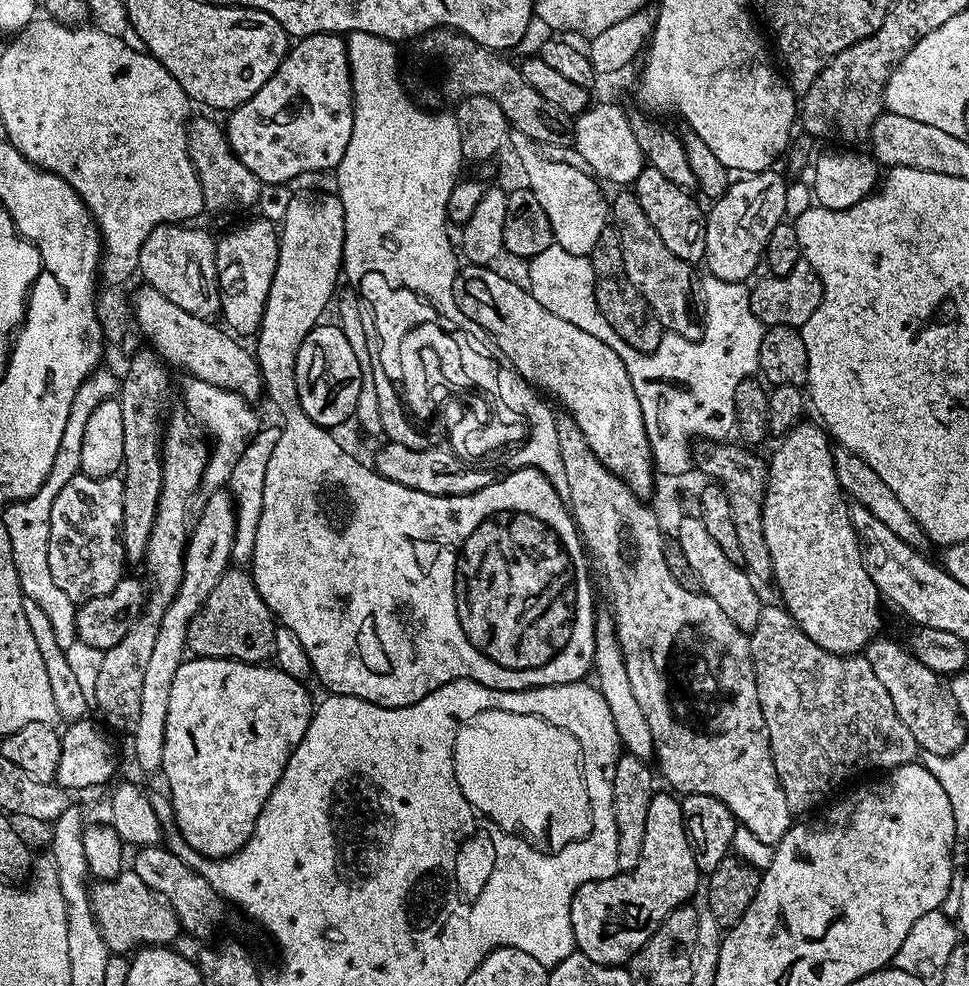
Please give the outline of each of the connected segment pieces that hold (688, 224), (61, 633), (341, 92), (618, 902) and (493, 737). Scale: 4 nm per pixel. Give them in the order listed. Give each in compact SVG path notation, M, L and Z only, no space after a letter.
M645 166L642 174L638 174L634 191L638 198L638 204L642 206L642 214L646 214L646 218L650 218L650 226L654 226L654 230L658 230L658 238L662 238L662 242L666 242L666 247L673 254L678 254L678 258L682 258L686 263L696 266L701 263L706 254L706 212L698 201L692 197L693 193L686 188L679 188L659 170Z
M101 366L78 386L78 394L74 394L74 402L70 406L70 418L66 418L66 430L62 430L62 442L58 445L58 454L54 454L54 466L50 466L50 474L46 474L46 482L38 486L38 494L25 500L9 503L3 509L2 522L6 526L6 534L10 534L10 546L14 554L14 566L18 574L18 582L24 598L30 599L41 607L43 613L50 618L51 629L60 647L66 649L73 646L76 638L77 605L66 598L63 590L58 590L54 578L50 575L50 509L54 507L54 498L58 498L62 486L70 482L80 472L82 462L82 437L86 430L86 418L90 418L94 406L104 400L111 400L118 392L118 376L107 372Z
M334 32L302 36L289 47L284 61L262 90L227 113L228 145L242 164L260 179L261 185L288 184L307 172L335 170L346 154L346 146L350 146L350 134L354 130L353 107L352 65L348 63L345 37Z
M668 790L664 792L657 791L650 802L650 811L646 814L646 842L642 842L642 858L638 858L638 866L634 866L634 870L629 872L619 871L615 876L606 878L605 880L591 880L586 882L576 891L570 906L570 922L574 930L574 938L576 939L576 948L586 954L586 958L594 958L594 962L599 964L615 964L617 966L624 966L631 961L635 956L636 951L642 946L646 946L646 942L658 930L658 926L662 926L662 922L669 916L676 908L681 908L683 904L689 903L693 898L692 895L696 892L696 887L701 887L702 873L698 870L698 866L694 862L695 848L692 847L692 841L688 838L688 830L684 826L684 806L679 799L675 800L673 793Z
M487 708L474 714L474 718L460 725L452 751L452 765L466 800L503 832L523 834L536 842L545 840L549 844L545 845L552 850L585 840L592 832L592 807L590 794L586 794L578 738L574 738L574 734L565 728L546 722L541 716L514 714L510 710L497 708Z

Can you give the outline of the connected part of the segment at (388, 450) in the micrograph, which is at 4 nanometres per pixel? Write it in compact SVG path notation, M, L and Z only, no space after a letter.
M388 442L385 445L385 448L380 448L376 452L376 461L374 461L376 472L390 482L398 482L402 486L406 486L413 493L461 496L490 486L494 479L493 473L488 473L484 468L467 468L469 465L449 451L447 447L444 449L429 446L419 452L402 444Z

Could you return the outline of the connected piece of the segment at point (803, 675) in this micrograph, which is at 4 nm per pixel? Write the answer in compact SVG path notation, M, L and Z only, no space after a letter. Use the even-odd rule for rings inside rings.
M765 603L761 607L758 626L750 633L750 643L758 698L772 747L772 761L793 814L808 812L815 804L823 805L835 788L842 787L847 780L863 772L876 772L879 768L895 770L917 759L914 734L910 734L910 730L906 730L906 722L898 718L898 710L894 710L894 702L890 702L886 686L878 682L878 674L874 674L874 666L870 666L867 655L839 656L824 652L818 642L802 635L798 622L794 622L791 614L779 603ZM812 656L820 658L820 664L813 668Z

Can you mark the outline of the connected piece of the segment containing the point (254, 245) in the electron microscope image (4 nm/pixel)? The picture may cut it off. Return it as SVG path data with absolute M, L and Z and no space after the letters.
M264 217L244 223L216 243L216 273L221 293L221 317L225 325L238 336L255 335L260 328L265 304L277 266L279 231L275 223Z

